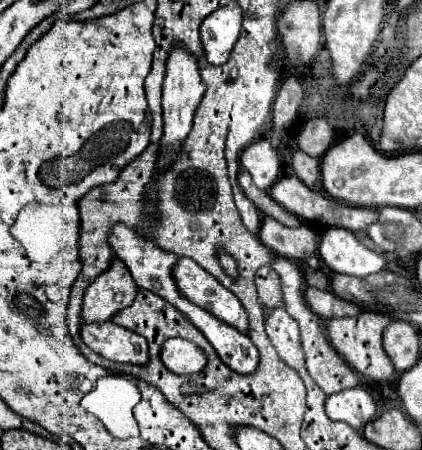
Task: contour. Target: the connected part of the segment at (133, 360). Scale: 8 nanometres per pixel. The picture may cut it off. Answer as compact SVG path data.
M114 322L84 324L80 328L80 336L90 350L106 360L136 366L144 366L150 360L148 342L140 334Z

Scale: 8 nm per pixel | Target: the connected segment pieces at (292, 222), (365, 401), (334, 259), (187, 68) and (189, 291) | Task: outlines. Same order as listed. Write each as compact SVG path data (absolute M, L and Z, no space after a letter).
M240 170L240 174L238 174L238 184L240 184L242 192L246 194L246 198L250 198L250 200L254 202L254 206L256 206L262 214L272 216L274 220L278 220L280 224L290 226L290 228L302 224L296 216L292 216L288 210L284 210L280 204L276 204L268 192L258 190L258 188L252 184L252 178L250 178L250 174L248 174L246 170Z
M358 386L328 396L326 414L330 416L330 420L346 422L354 430L362 432L364 424L368 424L376 416L376 402L362 386Z
M326 228L322 234L322 260L338 274L348 276L370 276L386 268L388 258L380 252L366 248L346 228Z
M174 48L166 64L164 94L162 94L162 108L164 108L164 138L162 138L162 160L160 160L162 166L168 164L176 156L182 140L192 130L192 116L194 116L196 106L202 100L202 94L204 94L204 84L198 74L198 62L188 50Z
M178 258L174 268L172 268L172 278L176 280L176 286L178 286L178 292L186 298L186 300L192 300L192 304L208 310L212 316L220 318L222 322L226 322L228 326L236 328L238 332L242 334L248 334L248 314L244 310L244 306L240 304L240 300L228 290L224 288L212 274L208 274L202 266L198 266L192 258Z

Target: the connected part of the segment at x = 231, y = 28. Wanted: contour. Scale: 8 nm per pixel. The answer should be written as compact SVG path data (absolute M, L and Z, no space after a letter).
M238 4L220 8L204 18L200 26L200 40L204 44L206 62L212 66L226 64L232 46L238 40L242 26L242 10Z

